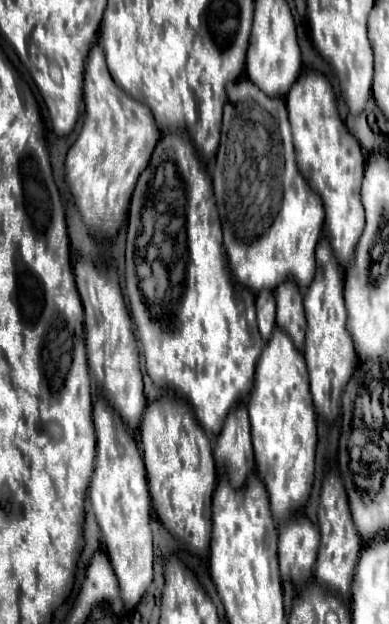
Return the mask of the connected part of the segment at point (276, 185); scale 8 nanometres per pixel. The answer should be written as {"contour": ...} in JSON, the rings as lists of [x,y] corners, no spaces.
{"contour":[[[247,77],[229,83],[227,97],[229,101],[223,109],[221,145],[215,163],[217,169],[213,171],[213,185],[231,271],[239,283],[247,285],[255,293],[259,289],[275,291],[287,277],[295,279],[305,293],[315,275],[315,245],[323,231],[325,209],[319,193],[309,187],[297,167],[285,101],[281,97],[267,97]]]}

